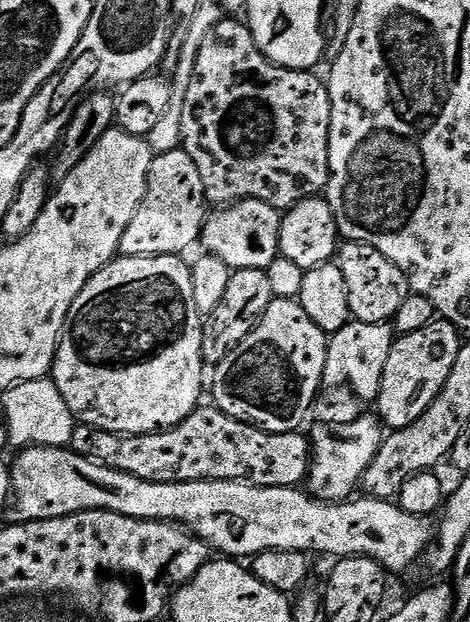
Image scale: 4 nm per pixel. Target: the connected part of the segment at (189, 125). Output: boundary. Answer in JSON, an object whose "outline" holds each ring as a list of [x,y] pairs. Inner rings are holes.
{"outline":[[[239,19],[221,20],[209,31],[205,43],[197,56],[196,73],[193,75],[193,83],[190,84],[186,94],[185,107],[181,118],[181,135],[183,136],[182,148],[197,163],[197,171],[201,171],[201,183],[208,202],[215,207],[226,207],[237,201],[264,201],[274,209],[286,211],[293,208],[310,197],[318,197],[327,188],[327,180],[331,177],[329,167],[329,131],[331,130],[331,100],[327,90],[326,80],[322,76],[302,69],[286,69],[275,65],[257,47],[250,29]]]}

